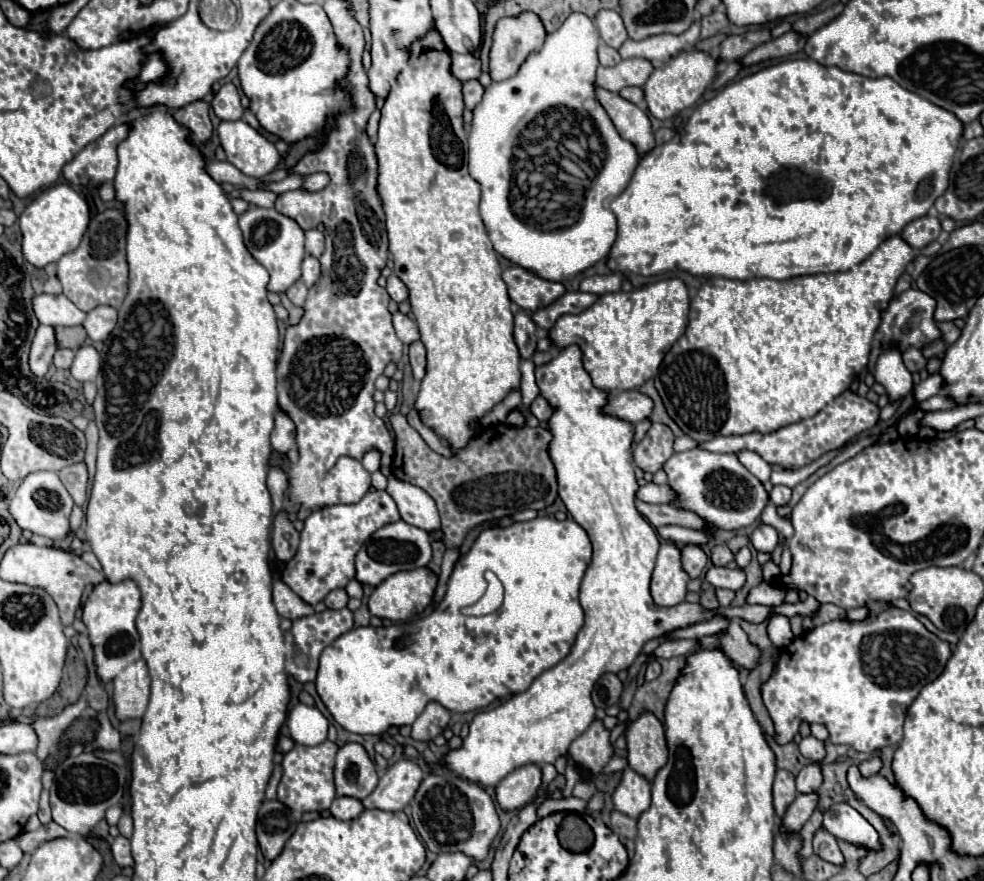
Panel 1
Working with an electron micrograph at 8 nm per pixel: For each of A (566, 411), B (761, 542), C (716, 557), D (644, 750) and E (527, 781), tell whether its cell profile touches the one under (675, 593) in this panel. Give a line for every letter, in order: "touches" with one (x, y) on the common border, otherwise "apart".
A: touches (650, 581)
B: apart
C: apart
D: apart
E: apart

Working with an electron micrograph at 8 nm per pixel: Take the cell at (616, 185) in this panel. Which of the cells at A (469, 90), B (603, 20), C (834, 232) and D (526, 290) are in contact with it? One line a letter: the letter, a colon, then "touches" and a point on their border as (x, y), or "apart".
A: touches (480, 99)
B: touches (597, 28)
C: touches (617, 231)
D: touches (536, 273)

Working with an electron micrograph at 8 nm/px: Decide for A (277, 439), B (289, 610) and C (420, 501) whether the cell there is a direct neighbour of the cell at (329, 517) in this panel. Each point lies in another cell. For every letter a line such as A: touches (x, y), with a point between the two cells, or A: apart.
A: apart
B: touches (296, 593)
C: touches (394, 502)

